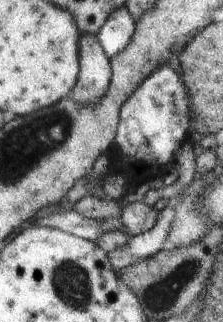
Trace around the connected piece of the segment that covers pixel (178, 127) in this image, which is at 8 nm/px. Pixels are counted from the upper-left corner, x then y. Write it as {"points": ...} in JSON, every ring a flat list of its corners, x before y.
{"points":[[169,62,159,66,144,79,120,109,115,139,122,154,140,160,144,166,148,164,164,168,170,164,172,158,176,158,174,152,178,152,190,134,190,105,186,94,181,75]]}

